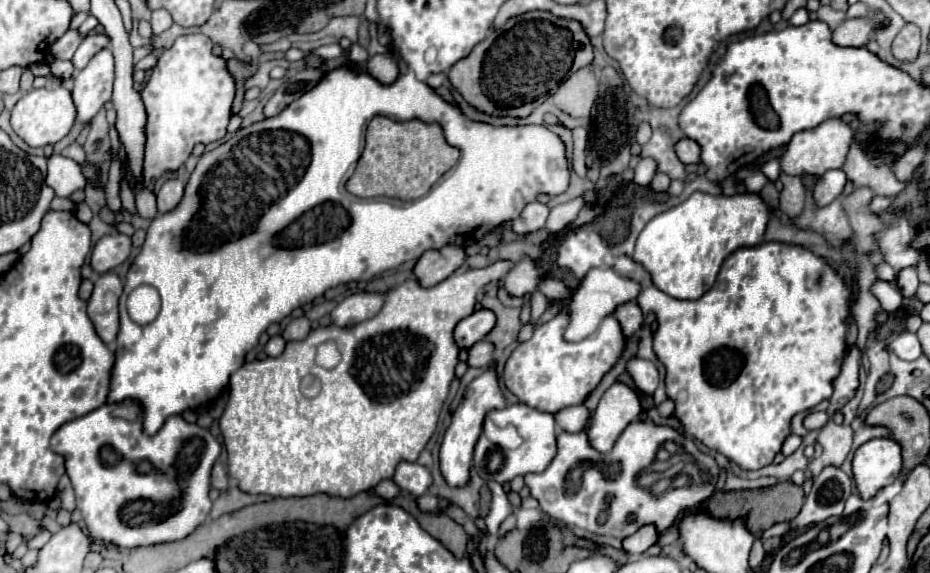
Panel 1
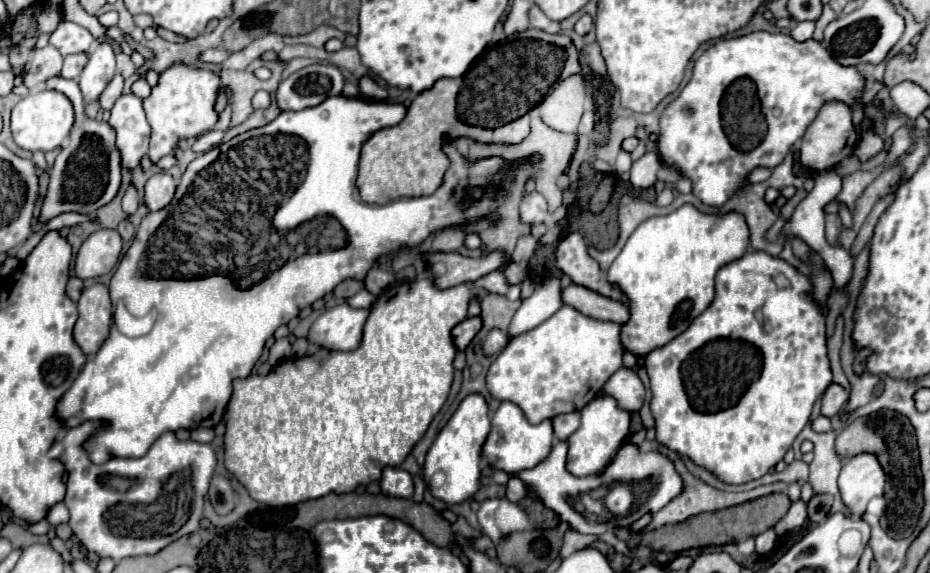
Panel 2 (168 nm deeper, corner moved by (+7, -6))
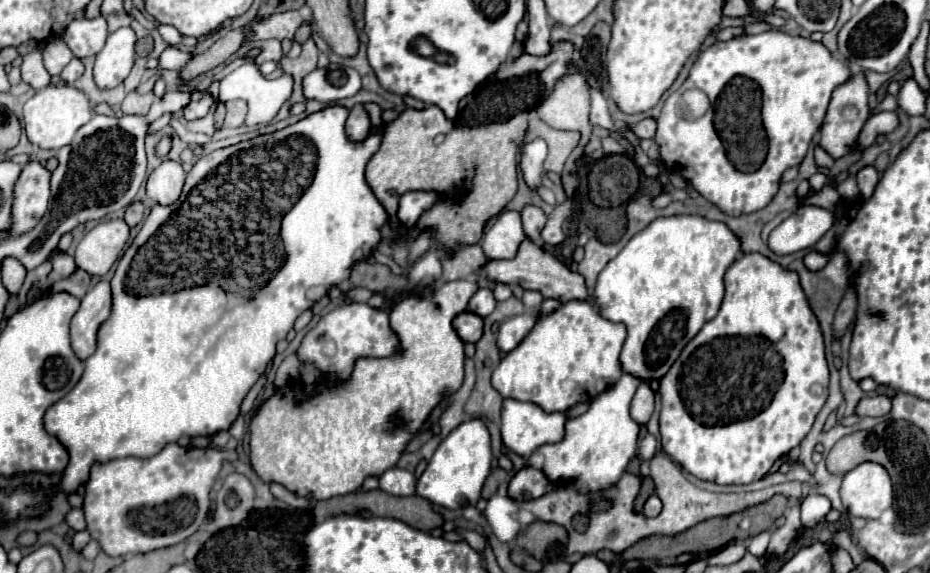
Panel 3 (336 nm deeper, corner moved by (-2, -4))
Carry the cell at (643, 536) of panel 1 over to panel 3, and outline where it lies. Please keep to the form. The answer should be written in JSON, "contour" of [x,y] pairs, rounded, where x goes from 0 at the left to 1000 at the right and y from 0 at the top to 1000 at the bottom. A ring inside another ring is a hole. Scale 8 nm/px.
{"contour":[[[702,862],[702,866],[698,866],[698,869],[696,869],[694,887],[691,887],[691,897],[694,897],[696,904],[704,904],[709,894],[711,894],[711,873]]]}

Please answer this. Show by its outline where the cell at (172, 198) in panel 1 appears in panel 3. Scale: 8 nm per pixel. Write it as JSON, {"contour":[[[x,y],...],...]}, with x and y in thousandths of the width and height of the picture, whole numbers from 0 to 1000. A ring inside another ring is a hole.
{"contour":[[[180,279],[167,293],[158,314],[158,346],[169,356],[186,356],[197,328],[199,300],[192,283]]]}

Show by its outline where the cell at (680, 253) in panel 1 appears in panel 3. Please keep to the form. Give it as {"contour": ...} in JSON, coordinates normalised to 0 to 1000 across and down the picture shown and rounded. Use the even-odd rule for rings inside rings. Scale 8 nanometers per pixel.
{"contour":[[[747,373],[706,380],[674,422],[663,450],[646,471],[638,510],[638,527],[644,545],[653,558],[670,562],[674,569],[674,593],[668,611],[670,649],[683,653],[694,667],[715,656],[737,600],[773,545],[780,513],[777,478],[790,457],[795,440],[797,419],[792,408],[788,408],[777,387],[767,387]]]}

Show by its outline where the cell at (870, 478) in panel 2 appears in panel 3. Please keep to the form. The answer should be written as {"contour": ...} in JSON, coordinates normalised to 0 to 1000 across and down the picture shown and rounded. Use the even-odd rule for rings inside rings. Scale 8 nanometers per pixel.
{"contour":[[[928,806],[906,831],[906,883],[924,904],[945,904],[960,880],[960,848],[954,820],[943,806]]]}

